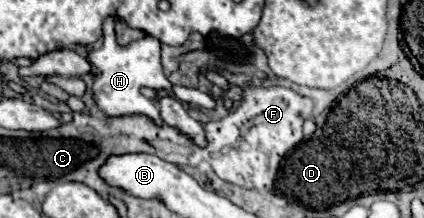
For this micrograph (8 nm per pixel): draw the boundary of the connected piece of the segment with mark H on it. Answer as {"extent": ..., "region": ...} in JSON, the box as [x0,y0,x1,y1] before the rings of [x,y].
{"extent":[90,17,166,117],"region":[[[108,17],[104,21],[104,45],[102,49],[90,51],[90,61],[94,65],[94,69],[98,71],[98,77],[94,81],[94,101],[98,103],[98,107],[110,115],[110,117],[124,117],[124,115],[143,115],[159,113],[158,107],[153,104],[152,100],[142,95],[140,90],[144,87],[142,79],[150,79],[146,81],[148,87],[154,89],[164,89],[166,87],[166,77],[160,69],[160,41],[156,41],[156,37],[152,35],[144,35],[140,41],[134,41],[126,47],[118,45],[115,37],[116,19]]]}

